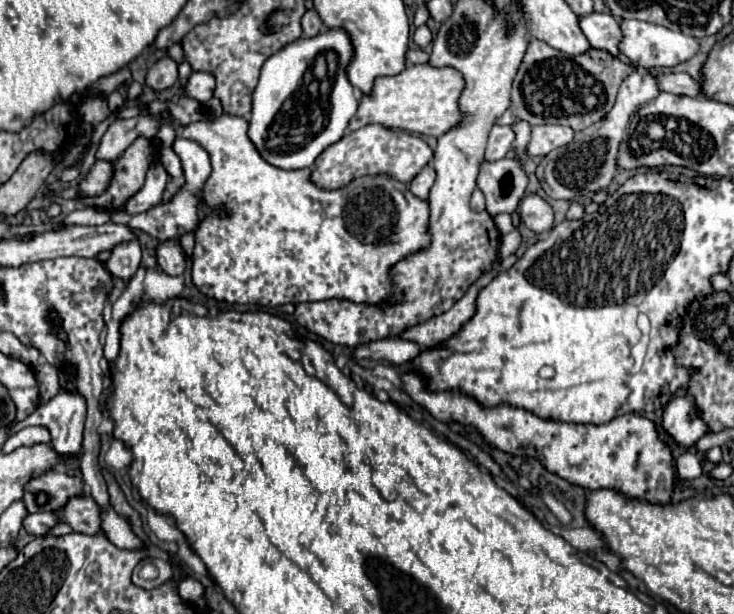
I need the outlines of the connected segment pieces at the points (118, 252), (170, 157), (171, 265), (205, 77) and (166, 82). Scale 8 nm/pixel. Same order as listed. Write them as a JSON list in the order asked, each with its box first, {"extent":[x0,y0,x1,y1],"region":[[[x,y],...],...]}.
[{"extent":[106,240,140,282],"region":[[[138,240],[118,244],[112,250],[110,260],[106,262],[106,268],[116,278],[120,278],[124,282],[128,282],[134,276],[134,272],[138,270],[138,266],[140,266],[140,244],[138,244]]]},{"extent":[160,148,182,178],"region":[[[162,148],[160,152],[160,162],[166,168],[166,172],[170,174],[170,178],[180,178],[182,176],[182,164],[180,158],[174,154],[172,148]]]},{"extent":[156,242,186,276],"region":[[[162,242],[156,248],[160,268],[170,276],[180,276],[186,268],[186,254],[182,252],[178,242]]]},{"extent":[184,72,214,102],"region":[[[192,72],[186,86],[184,86],[186,96],[198,100],[198,102],[206,102],[212,98],[214,92],[214,76],[210,76],[208,72]]]},{"extent":[146,56,178,90],"region":[[[168,56],[160,58],[146,74],[146,86],[154,90],[170,88],[176,80],[178,80],[178,64]]]}]

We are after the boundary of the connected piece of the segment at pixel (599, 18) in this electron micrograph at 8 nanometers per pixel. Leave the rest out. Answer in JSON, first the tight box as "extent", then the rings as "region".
{"extent":[578,12,622,54],"region":[[[592,12],[590,16],[578,16],[578,26],[586,40],[590,40],[592,48],[606,50],[610,54],[618,54],[618,42],[622,40],[620,24],[612,14]]]}

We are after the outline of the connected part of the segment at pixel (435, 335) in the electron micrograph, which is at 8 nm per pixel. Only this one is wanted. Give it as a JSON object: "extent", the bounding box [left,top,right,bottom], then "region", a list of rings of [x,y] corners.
{"extent":[400,268,498,348],"region":[[[496,268],[492,272],[486,272],[476,284],[470,286],[470,290],[464,294],[464,298],[460,298],[448,312],[434,316],[422,324],[416,324],[414,328],[406,328],[406,332],[402,332],[400,338],[418,342],[418,346],[422,346],[422,348],[432,348],[432,346],[442,344],[442,340],[456,334],[460,330],[460,326],[472,318],[478,290],[484,288],[496,274],[498,274]]]}

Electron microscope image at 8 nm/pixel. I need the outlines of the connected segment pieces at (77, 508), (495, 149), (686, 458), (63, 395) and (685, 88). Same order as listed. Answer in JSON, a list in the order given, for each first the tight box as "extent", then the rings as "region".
[{"extent":[56,496,102,534],"region":[[[92,496],[72,498],[60,512],[56,512],[58,518],[74,528],[74,532],[80,534],[102,534],[100,522],[102,522],[102,510],[96,504]]]},{"extent":[486,124,514,162],"region":[[[494,124],[490,130],[490,138],[488,138],[488,146],[486,146],[486,160],[494,162],[504,158],[510,152],[514,140],[514,132],[510,126],[500,126]]]},{"extent":[678,450,702,480],"region":[[[686,450],[686,452],[678,458],[678,476],[680,476],[682,480],[692,480],[692,478],[698,478],[700,474],[702,474],[700,454]]]},{"extent":[10,390,86,466],"region":[[[60,390],[54,398],[50,398],[48,402],[40,404],[26,420],[16,422],[14,428],[10,428],[10,434],[26,428],[26,426],[46,426],[52,434],[52,446],[58,454],[68,456],[66,466],[76,466],[74,456],[78,456],[80,448],[82,448],[82,432],[84,432],[84,420],[86,420],[86,400],[82,394],[78,392],[66,392]]]},{"extent":[650,68,702,98],"region":[[[656,68],[650,70],[650,74],[656,78],[658,82],[658,90],[660,92],[670,92],[670,94],[680,94],[680,96],[694,96],[694,98],[702,98],[700,92],[700,82],[690,78],[688,74],[664,74]]]}]

